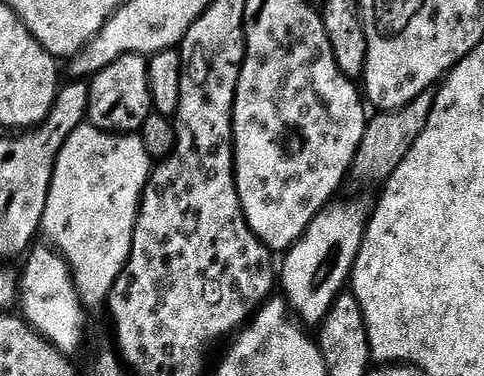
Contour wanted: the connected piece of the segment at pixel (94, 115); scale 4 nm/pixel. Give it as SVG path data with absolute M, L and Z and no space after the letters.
M123 55L90 80L87 119L90 126L112 133L135 133L153 114L149 89L149 59L145 55Z

